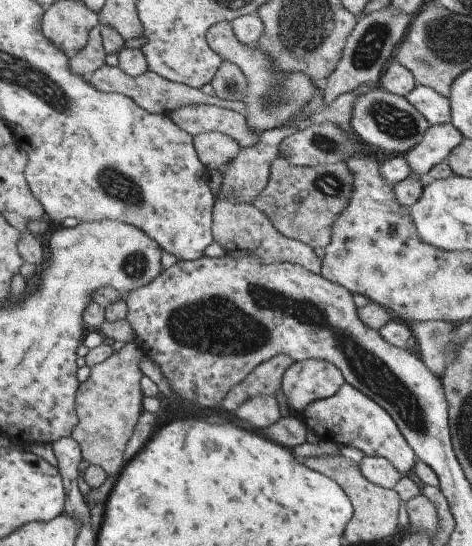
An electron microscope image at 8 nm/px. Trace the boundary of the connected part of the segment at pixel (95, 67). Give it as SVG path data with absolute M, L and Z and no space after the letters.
M96 26L91 31L90 41L84 49L71 56L71 68L75 74L92 77L106 63L106 51L102 45L102 31Z

